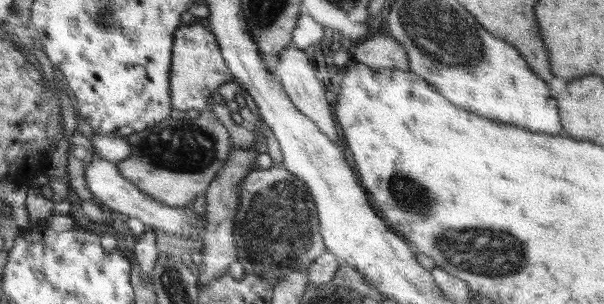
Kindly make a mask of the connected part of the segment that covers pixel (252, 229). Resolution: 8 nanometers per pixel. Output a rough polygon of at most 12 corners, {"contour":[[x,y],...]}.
{"contour":[[244,177],[234,239],[244,274],[304,271],[325,250],[306,182]]}

